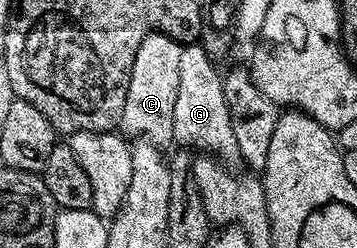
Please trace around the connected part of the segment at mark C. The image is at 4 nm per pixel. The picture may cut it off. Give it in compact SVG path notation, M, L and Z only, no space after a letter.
M161 31L143 37L135 65L131 65L131 81L127 85L127 101L123 105L120 130L126 136L137 135L142 140L164 145L172 144L175 121L175 97L179 97L179 53L182 44Z

